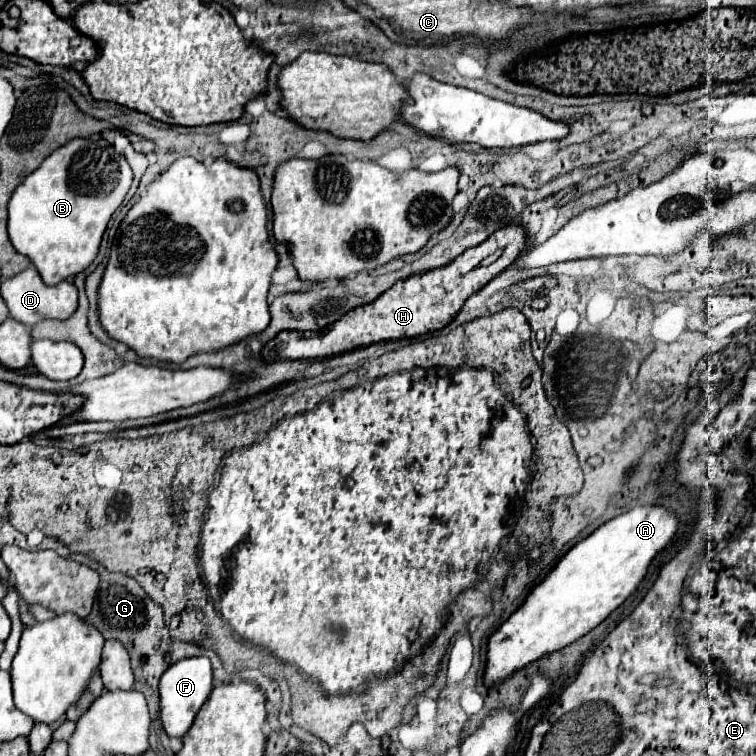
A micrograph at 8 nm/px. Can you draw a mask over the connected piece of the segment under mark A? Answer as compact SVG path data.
M635 507L575 543L557 565L533 587L521 607L489 637L485 687L497 687L519 669L559 651L615 611L641 583L651 559L665 549L677 531L677 517L665 507Z

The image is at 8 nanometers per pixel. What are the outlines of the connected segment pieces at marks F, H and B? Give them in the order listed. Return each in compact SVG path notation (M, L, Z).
M205 655L179 659L179 663L173 663L165 669L165 673L159 679L159 695L161 695L161 725L169 737L183 737L189 731L195 715L207 701L211 689L213 689L211 663Z
M509 225L501 231L495 231L485 243L465 251L453 263L445 267L415 273L405 281L397 281L389 291L381 293L373 303L365 307L357 307L345 313L337 323L331 323L323 331L281 331L277 339L273 339L267 349L283 351L279 353L281 359L307 359L307 357L329 357L339 355L345 351L353 351L357 347L365 347L379 341L393 341L393 339L411 339L427 333L435 333L443 329L447 323L455 319L463 303L485 287L495 275L505 271L517 255L525 249L527 243L527 229L525 225Z
M95 135L87 139L73 139L67 145L55 149L39 165L39 169L25 177L9 201L9 239L13 247L33 261L47 285L61 283L67 277L85 271L97 257L103 231L115 209L123 203L131 187L131 179L133 171L129 163L103 137Z

